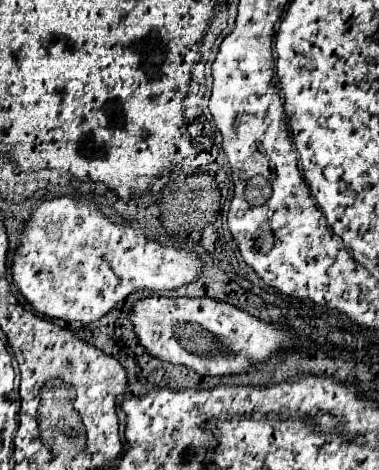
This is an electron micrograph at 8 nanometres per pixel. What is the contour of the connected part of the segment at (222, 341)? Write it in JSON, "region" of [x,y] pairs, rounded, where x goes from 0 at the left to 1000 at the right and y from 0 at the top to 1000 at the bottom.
{"region":[[[385,632],[343,653],[343,687],[369,734],[412,764],[485,777],[528,798],[639,794],[718,751],[760,743],[776,709],[734,687],[702,687],[607,645],[528,632]]]}

